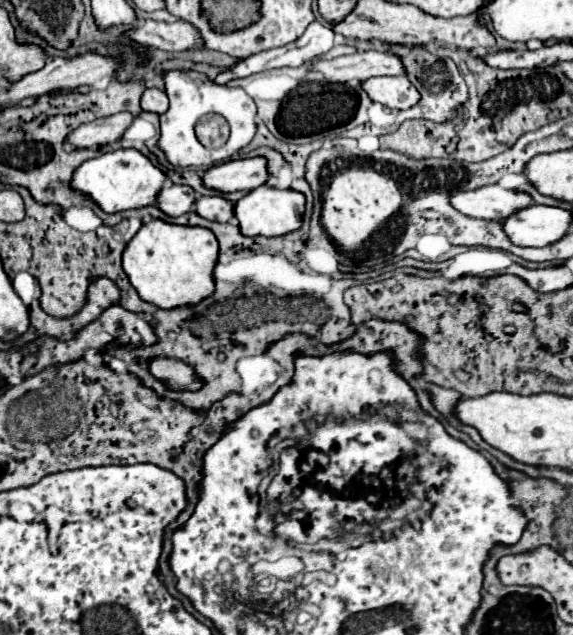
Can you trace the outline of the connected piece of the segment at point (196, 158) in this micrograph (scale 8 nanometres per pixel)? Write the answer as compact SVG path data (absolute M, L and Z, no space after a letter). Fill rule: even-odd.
M164 71L164 87L166 95L170 99L170 109L160 115L160 149L166 153L168 161L176 167L202 167L202 165L212 165L216 161L228 161L238 149L248 145L256 133L256 105L254 101L242 91L242 89L232 89L228 85L216 87L212 79L204 73L198 71ZM206 113L218 113L226 117L230 123L230 139L226 145L220 149L206 149L198 143L194 135L194 125L196 121L206 115Z

